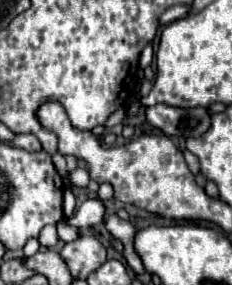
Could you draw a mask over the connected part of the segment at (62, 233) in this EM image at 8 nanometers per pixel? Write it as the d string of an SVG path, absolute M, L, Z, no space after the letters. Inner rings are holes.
M62 220L62 222L58 222L58 236L62 242L74 242L80 238L80 230L74 226L66 226Z

